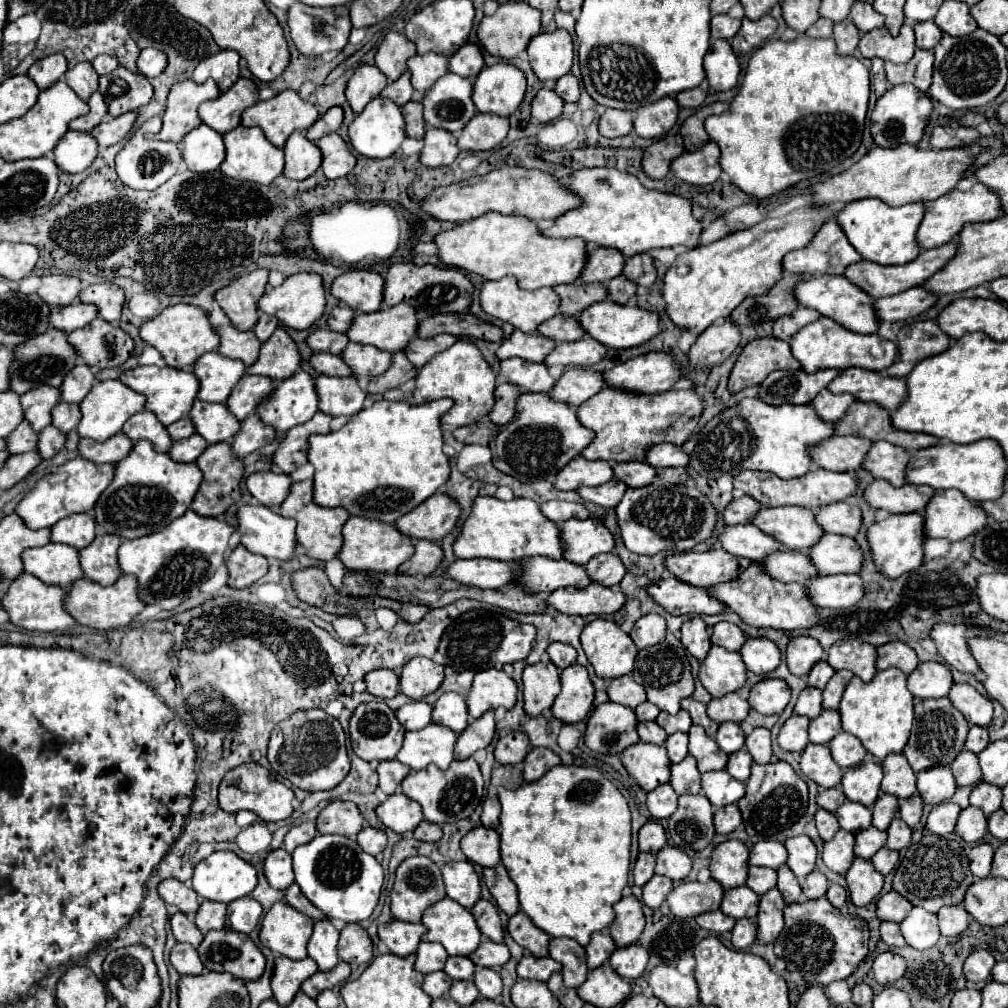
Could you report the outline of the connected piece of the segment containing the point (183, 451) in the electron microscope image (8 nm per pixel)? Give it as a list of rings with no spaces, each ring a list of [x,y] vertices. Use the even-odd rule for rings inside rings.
[[[194,434],[186,440],[178,440],[174,442],[172,450],[170,450],[170,456],[176,460],[176,462],[196,462],[196,458],[208,448],[208,442],[200,436],[200,434]]]

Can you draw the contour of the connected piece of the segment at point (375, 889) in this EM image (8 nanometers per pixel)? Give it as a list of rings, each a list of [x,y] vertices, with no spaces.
[[[318,834],[306,846],[298,846],[298,850],[292,852],[292,858],[294,858],[296,884],[300,886],[302,894],[326,918],[344,920],[344,922],[362,922],[374,912],[378,904],[384,872],[380,862],[374,856],[366,854],[356,844],[356,838]]]

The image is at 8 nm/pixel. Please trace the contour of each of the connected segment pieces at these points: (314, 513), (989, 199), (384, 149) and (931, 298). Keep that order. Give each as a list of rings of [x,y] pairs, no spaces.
[[[312,480],[296,482],[292,486],[288,498],[280,506],[280,514],[286,518],[294,518],[298,522],[296,538],[308,556],[312,556],[316,560],[330,560],[330,558],[338,556],[338,550],[342,548],[342,526],[346,524],[350,514],[346,514],[346,510],[342,510],[342,508],[318,506],[314,502],[314,482]]]
[[[974,184],[970,190],[962,192],[962,190],[952,190],[936,200],[930,200],[924,204],[926,206],[926,214],[924,220],[920,224],[918,230],[918,246],[922,250],[928,248],[938,248],[950,240],[956,240],[958,234],[962,232],[962,226],[968,222],[986,222],[986,220],[996,220],[998,214],[1002,212],[1000,206],[1000,198],[996,192],[992,192],[990,188],[986,188],[984,184]]]
[[[374,98],[350,124],[348,128],[350,142],[354,150],[368,158],[388,158],[392,156],[402,140],[404,134],[404,118],[400,108],[386,100]]]
[[[918,286],[914,290],[906,290],[896,296],[886,296],[874,302],[876,314],[880,320],[898,322],[914,318],[922,312],[926,312],[930,306],[934,306],[938,300],[938,294],[926,290],[924,286]]]

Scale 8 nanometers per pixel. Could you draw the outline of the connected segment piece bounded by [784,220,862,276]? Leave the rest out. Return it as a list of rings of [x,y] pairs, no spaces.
[[[828,220],[814,240],[802,248],[786,254],[784,270],[790,274],[844,274],[846,266],[860,262],[862,256],[846,242],[838,222]]]

